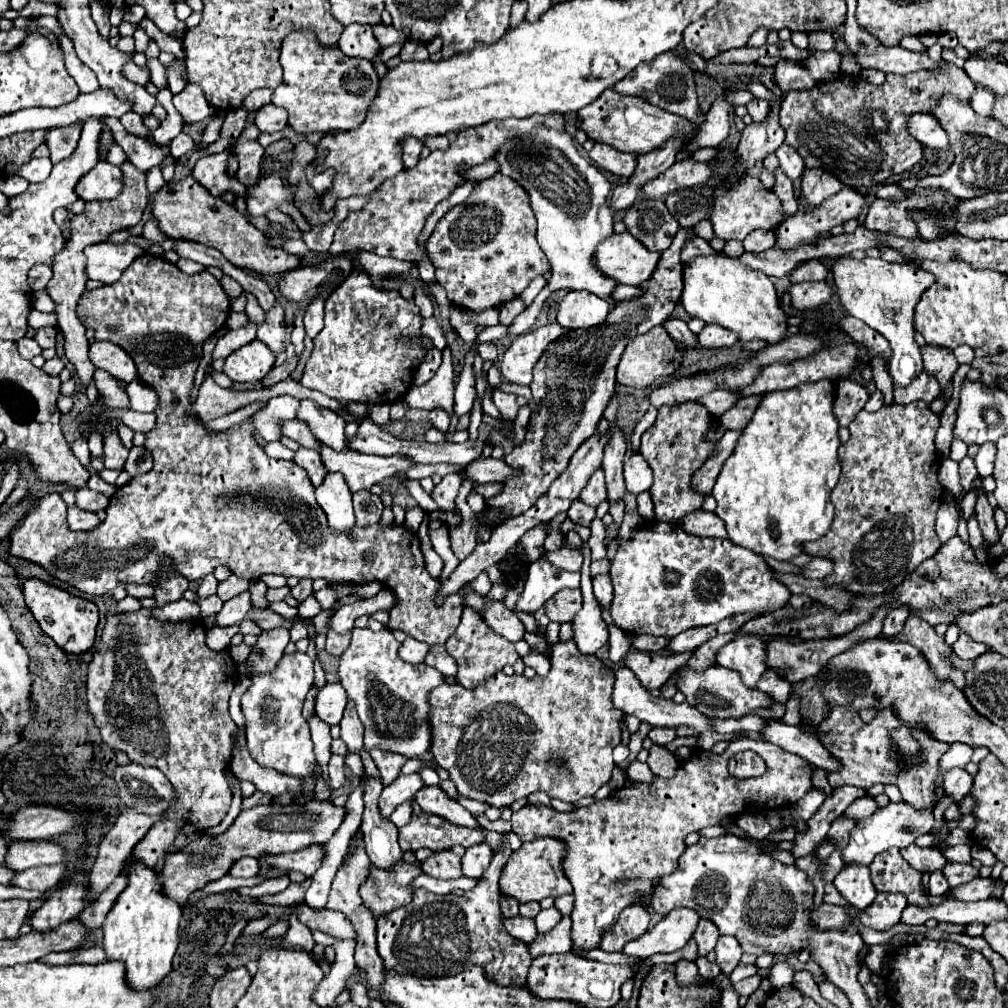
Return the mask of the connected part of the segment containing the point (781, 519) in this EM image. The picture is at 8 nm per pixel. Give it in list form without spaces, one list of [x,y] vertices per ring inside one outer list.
[[[823,380],[823,382],[813,382],[813,384],[799,384],[791,390],[783,390],[783,392],[769,392],[769,394],[763,394],[753,418],[749,420],[749,424],[745,426],[745,430],[741,432],[739,436],[739,442],[733,450],[733,454],[727,458],[727,462],[723,464],[723,470],[713,486],[713,498],[717,500],[717,510],[715,514],[725,522],[725,528],[727,528],[727,534],[731,538],[731,542],[735,542],[737,546],[743,546],[743,548],[749,548],[757,554],[767,554],[775,560],[789,560],[797,554],[801,554],[801,542],[805,538],[821,538],[829,528],[831,528],[831,522],[833,522],[833,504],[829,502],[829,494],[831,490],[835,488],[837,480],[839,480],[839,474],[841,474],[841,464],[839,464],[839,456],[837,456],[837,448],[841,444],[839,440],[839,424],[837,424],[837,418],[833,414],[833,398],[835,398],[835,384],[837,382],[831,382],[831,380]]]

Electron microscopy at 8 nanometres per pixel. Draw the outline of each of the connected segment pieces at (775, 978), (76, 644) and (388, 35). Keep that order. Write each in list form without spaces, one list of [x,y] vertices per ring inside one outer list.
[[[786,961],[777,962],[770,968],[768,977],[773,983],[773,988],[779,990],[783,986],[793,983],[795,972],[794,968],[788,967],[788,963]]]
[[[25,580],[23,582],[23,592],[25,592],[25,602],[31,610],[31,614],[35,616],[35,620],[39,622],[43,634],[47,634],[49,638],[53,638],[53,642],[65,650],[67,654],[85,654],[93,642],[95,642],[95,632],[97,632],[97,622],[99,622],[99,614],[97,614],[97,606],[89,600],[71,596],[65,590],[59,590],[51,584],[45,584],[41,580]]]
[[[375,24],[373,34],[375,34],[377,42],[379,42],[383,48],[385,48],[385,46],[391,46],[391,44],[395,44],[395,42],[405,42],[405,40],[407,40],[407,36],[405,36],[403,32],[395,30],[393,26],[385,26],[385,24]]]

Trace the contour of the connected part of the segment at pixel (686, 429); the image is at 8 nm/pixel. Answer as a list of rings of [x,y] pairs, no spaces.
[[[685,402],[683,406],[675,406],[675,410],[663,406],[663,410],[659,410],[657,414],[655,424],[643,432],[639,452],[643,454],[655,476],[649,492],[655,504],[655,518],[659,522],[677,522],[685,514],[701,508],[703,496],[691,490],[691,476],[715,450],[715,442],[709,442],[705,438],[705,432],[711,428],[711,424],[713,418],[705,406],[697,402]]]

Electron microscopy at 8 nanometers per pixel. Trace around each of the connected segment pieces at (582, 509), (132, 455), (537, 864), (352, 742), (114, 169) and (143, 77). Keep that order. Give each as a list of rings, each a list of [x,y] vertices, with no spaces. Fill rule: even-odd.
[[[575,500],[575,502],[571,504],[571,508],[569,508],[567,516],[569,516],[569,520],[571,520],[573,524],[589,526],[589,524],[593,522],[593,518],[595,518],[595,508],[591,508],[591,506],[585,506],[583,502]]]
[[[133,446],[129,450],[129,458],[125,462],[125,472],[129,476],[139,476],[139,474],[145,474],[153,468],[153,458],[151,458],[151,452],[147,452],[145,448],[137,448]]]
[[[539,838],[539,840],[523,842],[523,846],[509,856],[509,860],[501,872],[501,880],[499,880],[501,894],[511,896],[511,898],[519,900],[521,904],[531,902],[531,900],[539,902],[545,896],[557,898],[561,894],[569,894],[571,882],[567,880],[567,876],[561,870],[563,856],[565,856],[565,846],[561,840]]]
[[[347,702],[347,708],[341,718],[341,740],[347,744],[349,752],[359,752],[363,746],[363,724],[355,714],[355,702]]]
[[[99,160],[95,168],[91,168],[75,186],[75,192],[81,200],[107,200],[115,198],[123,188],[123,174],[119,166],[113,166],[105,160]]]
[[[131,60],[131,62],[125,62],[125,64],[123,64],[123,76],[145,87],[150,80],[151,72],[149,72],[147,66],[137,66],[137,64]]]

